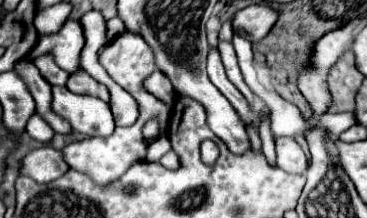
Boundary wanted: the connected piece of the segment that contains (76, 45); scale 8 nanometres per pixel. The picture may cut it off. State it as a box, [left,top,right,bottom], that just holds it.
[29,21,85,73]

